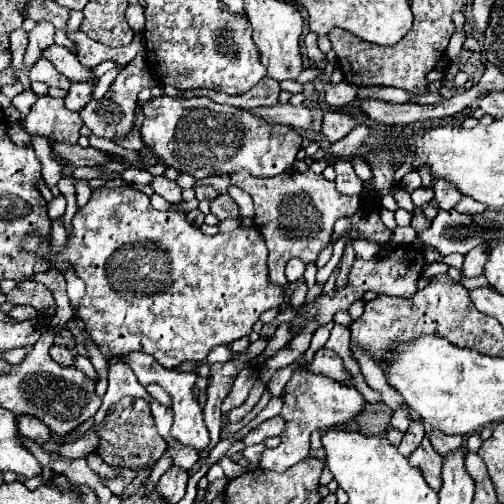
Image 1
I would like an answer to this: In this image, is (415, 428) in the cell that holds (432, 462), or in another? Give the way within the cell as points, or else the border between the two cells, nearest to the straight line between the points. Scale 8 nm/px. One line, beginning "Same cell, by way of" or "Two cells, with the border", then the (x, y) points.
Two cells, with the border (408, 458), (418, 448), (418, 445), (420, 445), (422, 439), (424, 439), (425, 436)

